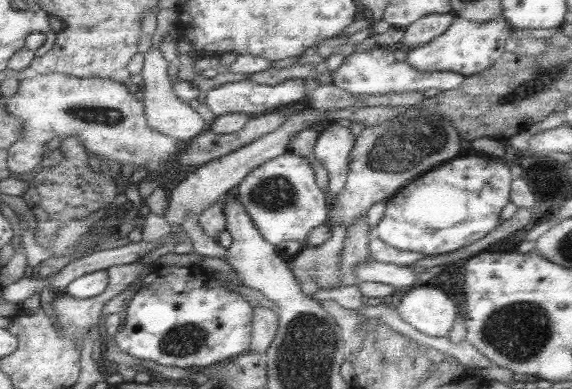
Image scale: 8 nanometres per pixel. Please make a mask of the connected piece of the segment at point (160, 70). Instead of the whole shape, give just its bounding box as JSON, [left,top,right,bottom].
[141,46,208,143]

